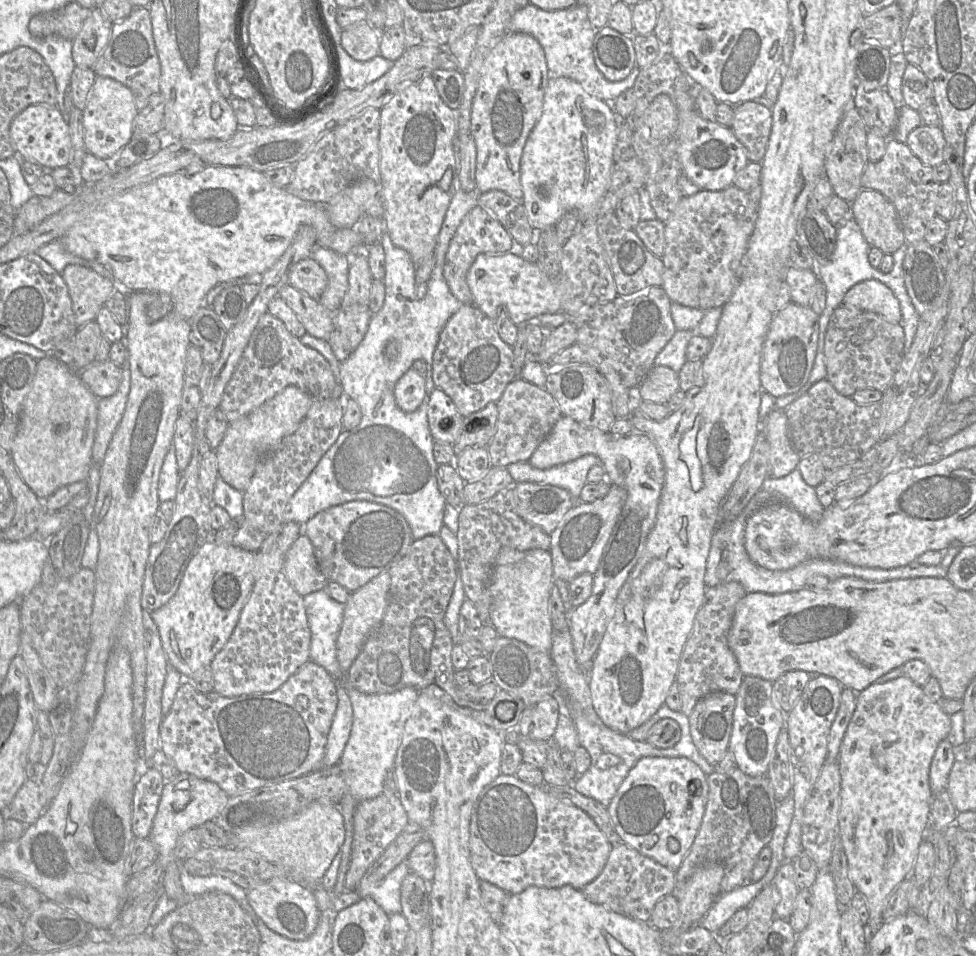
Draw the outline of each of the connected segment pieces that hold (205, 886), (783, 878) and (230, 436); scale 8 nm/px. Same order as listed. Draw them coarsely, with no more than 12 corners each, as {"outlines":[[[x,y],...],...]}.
{"outlines":[[[181,869],[189,897],[211,891],[232,896],[253,921],[247,891],[219,875],[194,876]],[[792,861],[773,880],[779,892],[777,918],[789,919],[799,888]],[[287,386],[228,425],[218,475],[244,493],[258,462],[296,431],[310,396]]]}

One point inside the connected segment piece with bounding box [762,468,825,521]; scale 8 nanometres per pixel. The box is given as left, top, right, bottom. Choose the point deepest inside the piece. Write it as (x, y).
(791, 488)

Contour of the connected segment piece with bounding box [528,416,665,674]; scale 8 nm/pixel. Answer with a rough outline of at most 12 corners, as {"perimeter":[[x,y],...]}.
{"perimeter":[[568,416],[528,462],[596,455],[627,492],[594,574],[569,612],[577,663],[592,661],[654,528],[665,481],[655,443]]}

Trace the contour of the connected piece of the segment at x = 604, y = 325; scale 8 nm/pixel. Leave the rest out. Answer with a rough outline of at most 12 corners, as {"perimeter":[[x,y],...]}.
{"perimeter":[[662,287],[568,318],[624,386],[676,331]]}

